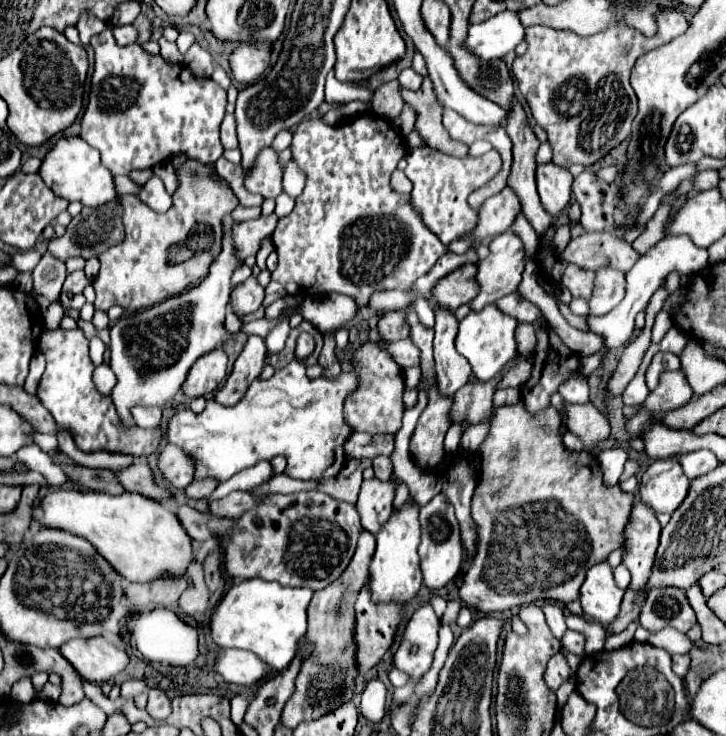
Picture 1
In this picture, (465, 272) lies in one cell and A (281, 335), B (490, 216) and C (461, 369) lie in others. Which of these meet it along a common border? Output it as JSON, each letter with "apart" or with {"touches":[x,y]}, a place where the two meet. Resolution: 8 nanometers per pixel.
{"A":"apart","B":"apart","C":{"touches":[443,307]}}

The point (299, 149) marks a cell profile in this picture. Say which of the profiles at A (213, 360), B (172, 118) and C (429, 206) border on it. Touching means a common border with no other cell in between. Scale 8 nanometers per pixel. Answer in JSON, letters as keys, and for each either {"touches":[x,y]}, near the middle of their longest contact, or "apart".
{"A":"apart","B":"apart","C":{"touches":[425,223]}}

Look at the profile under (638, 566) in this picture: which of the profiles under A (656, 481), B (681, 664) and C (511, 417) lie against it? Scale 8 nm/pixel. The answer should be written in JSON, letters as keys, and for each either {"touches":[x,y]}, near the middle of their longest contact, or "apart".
{"A":{"touches":[648,506]},"B":"apart","C":{"touches":[628,522]}}

